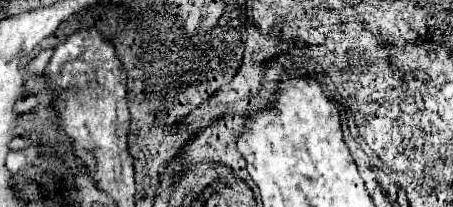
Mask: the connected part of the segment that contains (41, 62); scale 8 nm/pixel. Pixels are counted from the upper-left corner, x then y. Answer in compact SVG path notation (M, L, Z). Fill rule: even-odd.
M44 50L44 52L40 52L32 62L28 62L28 66L26 66L28 74L42 76L44 70L46 70L46 66L48 66L48 62L50 62L50 56L52 56L52 50Z

